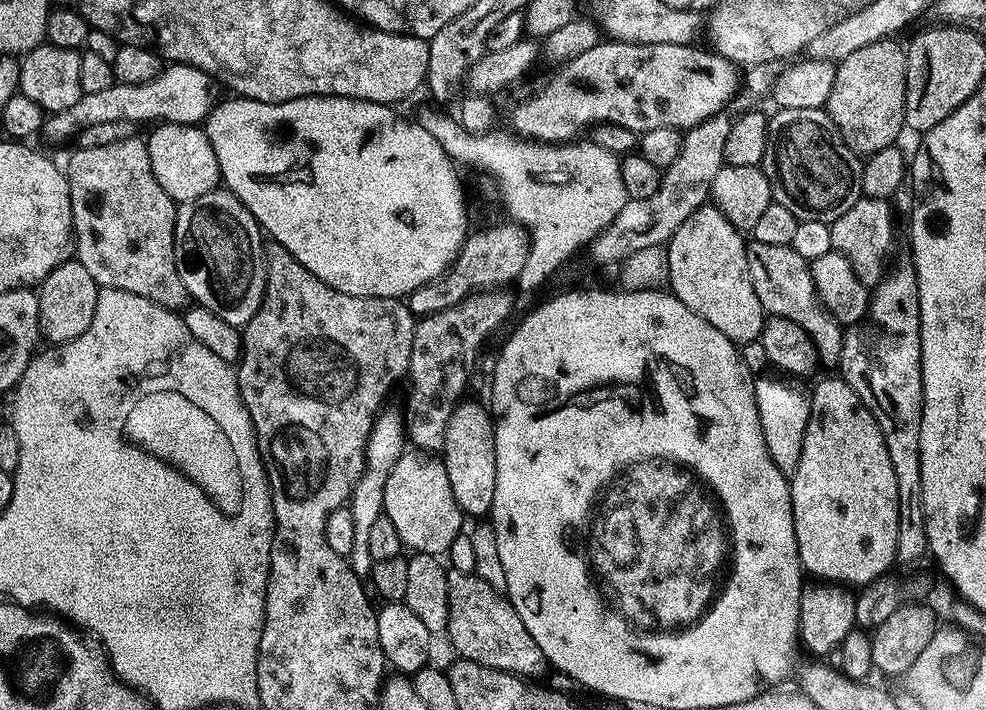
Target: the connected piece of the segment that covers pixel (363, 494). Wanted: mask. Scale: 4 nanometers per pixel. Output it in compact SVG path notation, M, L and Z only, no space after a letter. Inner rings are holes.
M383 409L377 415L375 423L372 424L364 454L365 467L353 484L352 493L348 499L348 507L354 519L354 543L348 561L358 577L364 578L371 573L374 562L367 549L367 535L370 534L371 523L383 513L386 480L398 458L404 454L407 442L405 415L396 410Z

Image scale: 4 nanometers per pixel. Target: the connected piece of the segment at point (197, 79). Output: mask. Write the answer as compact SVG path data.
M169 63L150 82L145 84L117 84L113 82L110 90L102 90L98 94L84 94L70 110L49 115L44 121L42 137L48 144L60 144L63 140L79 137L84 129L98 122L114 122L115 120L166 121L170 124L199 125L210 111L208 104L208 84L210 78L202 70L189 64Z

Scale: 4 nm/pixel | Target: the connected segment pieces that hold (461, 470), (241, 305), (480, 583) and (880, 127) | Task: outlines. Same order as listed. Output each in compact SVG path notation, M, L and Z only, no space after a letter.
M472 400L456 404L444 430L442 459L450 486L465 517L482 518L491 513L496 485L496 429L494 417L485 405L483 408Z
M217 190L183 201L176 210L176 265L189 297L226 322L248 324L264 297L264 244L260 236L260 225L232 192Z
M453 571L448 572L448 589L450 618L446 640L456 647L457 657L523 678L533 678L546 668L538 642L530 638L530 630L526 630L505 593L494 590L475 574Z
M889 38L879 40L862 50L854 50L850 58L836 64L834 86L826 105L839 139L851 151L867 158L897 143L904 128L904 87L906 86L906 52Z

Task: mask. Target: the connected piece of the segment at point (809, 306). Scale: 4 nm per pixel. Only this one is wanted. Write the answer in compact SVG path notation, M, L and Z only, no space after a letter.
M752 240L746 247L746 266L750 274L750 282L762 302L765 313L768 316L781 316L782 318L790 318L792 322L798 322L804 330L811 334L812 341L820 351L821 361L825 365L827 363L832 364L832 366L839 365L840 351L842 350L842 328L833 317L825 314L818 307L812 286L812 273L809 261L804 260L802 254L795 252L791 244L770 246L766 242Z

